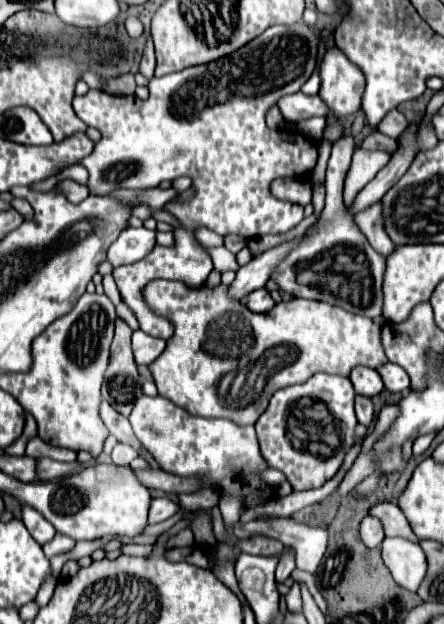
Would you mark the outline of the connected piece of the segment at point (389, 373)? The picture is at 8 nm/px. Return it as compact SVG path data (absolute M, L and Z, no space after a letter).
M394 363L382 365L378 369L378 373L380 373L382 381L384 381L384 387L390 393L408 393L410 379L408 379L408 373L400 365L394 365Z

